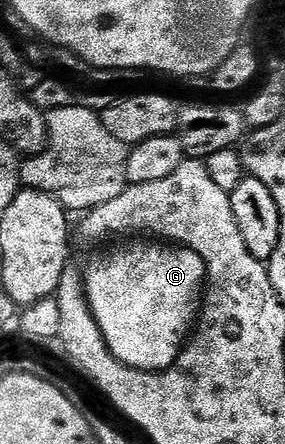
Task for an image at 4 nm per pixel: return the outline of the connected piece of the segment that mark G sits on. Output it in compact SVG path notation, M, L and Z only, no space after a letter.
M152 242L156 244L132 244L129 248L112 248L101 256L96 256L88 264L88 269L83 269L84 297L88 299L90 310L98 322L98 330L102 330L102 338L106 338L106 346L128 368L137 368L140 372L162 372L165 368L171 368L175 364L180 353L184 351L190 337L194 332L194 325L198 320L198 313L202 308L202 297L206 292L206 273L204 263L194 250L183 246L173 246L171 243Z

